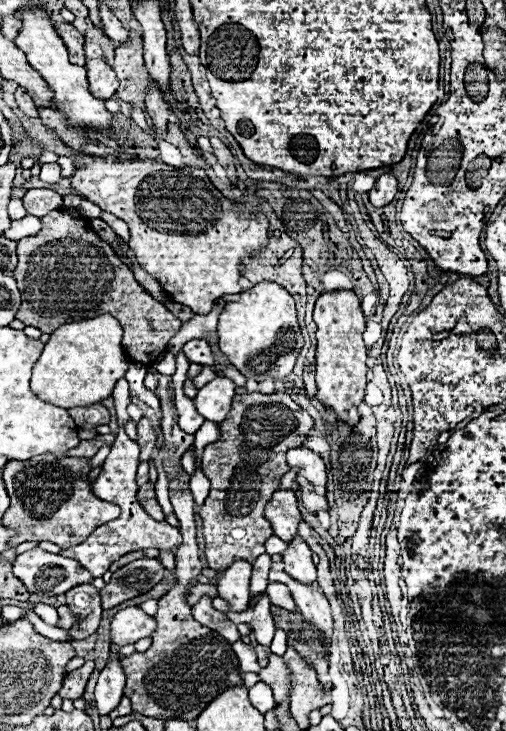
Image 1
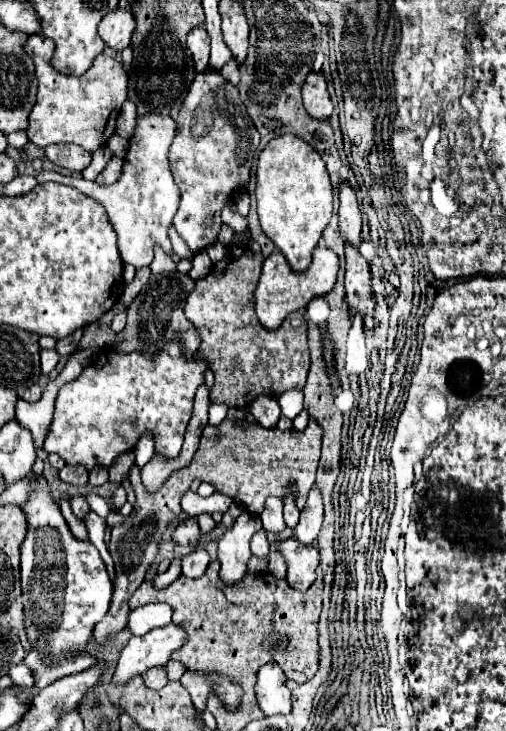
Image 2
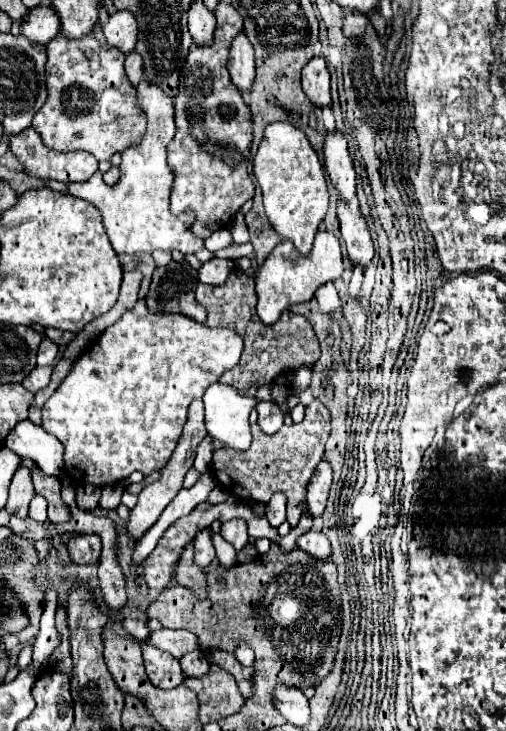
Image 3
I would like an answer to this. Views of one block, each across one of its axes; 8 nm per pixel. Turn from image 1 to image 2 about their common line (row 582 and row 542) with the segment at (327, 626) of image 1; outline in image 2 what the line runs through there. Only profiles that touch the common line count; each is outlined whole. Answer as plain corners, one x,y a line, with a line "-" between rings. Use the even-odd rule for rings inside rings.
290,538
280,544
280,552
288,562
288,584
300,592
306,592
316,580
316,568
320,564
320,552
316,544
306,546
302,542
296,542
296,538

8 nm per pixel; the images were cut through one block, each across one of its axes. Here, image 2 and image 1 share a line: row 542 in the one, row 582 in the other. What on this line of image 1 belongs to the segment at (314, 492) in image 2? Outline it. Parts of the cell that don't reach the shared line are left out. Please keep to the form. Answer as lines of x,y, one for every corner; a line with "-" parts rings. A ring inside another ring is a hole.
300,536
288,542
288,548
282,552
282,562
286,564
284,570
298,582
304,584
316,582
316,566
312,562
312,552

